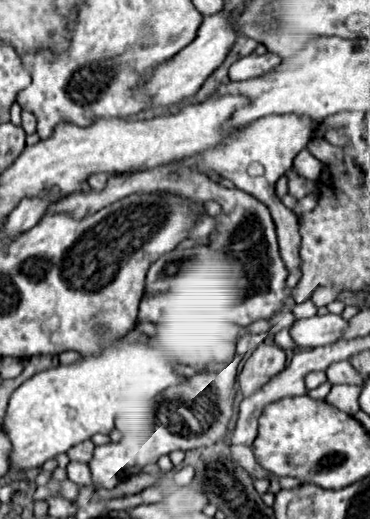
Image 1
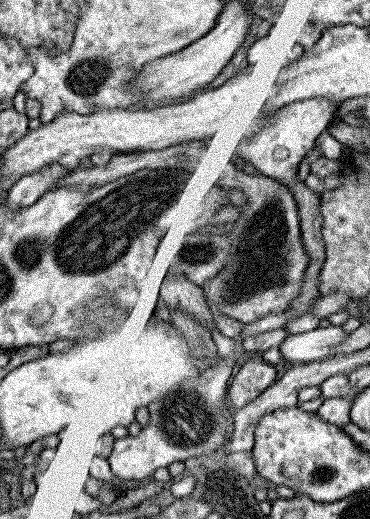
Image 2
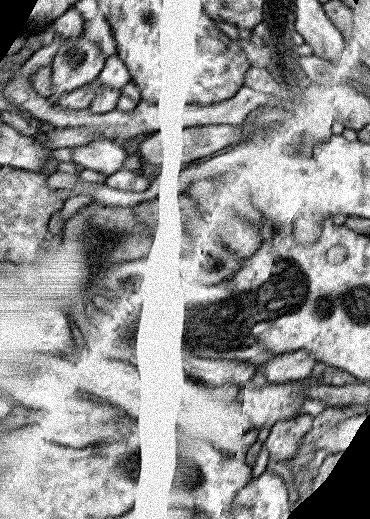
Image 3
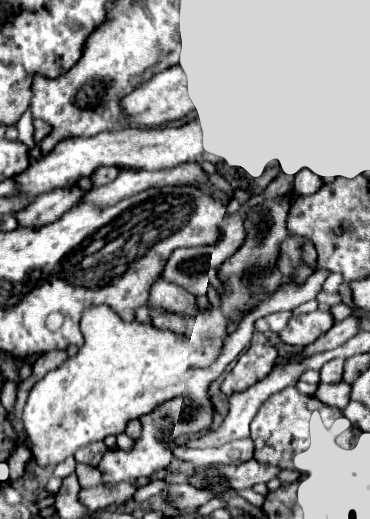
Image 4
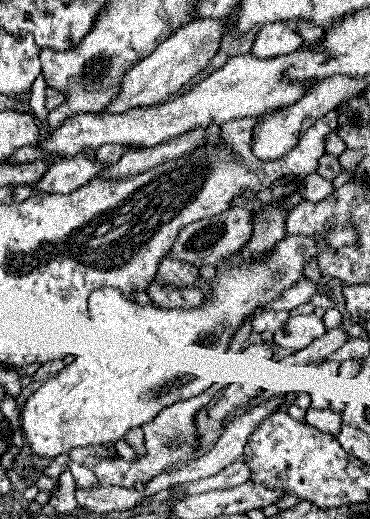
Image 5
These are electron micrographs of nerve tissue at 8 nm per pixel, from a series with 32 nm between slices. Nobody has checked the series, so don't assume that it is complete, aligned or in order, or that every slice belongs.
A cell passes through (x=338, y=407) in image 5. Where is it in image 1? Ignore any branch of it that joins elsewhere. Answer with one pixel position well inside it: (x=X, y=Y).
(x=368, y=361)

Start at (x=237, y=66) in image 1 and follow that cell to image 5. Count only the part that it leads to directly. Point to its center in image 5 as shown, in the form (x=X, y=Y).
(x=277, y=39)

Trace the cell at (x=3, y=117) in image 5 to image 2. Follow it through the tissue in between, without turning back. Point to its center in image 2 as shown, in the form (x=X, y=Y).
(x=10, y=126)

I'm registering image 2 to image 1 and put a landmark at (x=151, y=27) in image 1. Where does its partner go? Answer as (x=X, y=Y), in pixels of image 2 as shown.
(x=150, y=25)

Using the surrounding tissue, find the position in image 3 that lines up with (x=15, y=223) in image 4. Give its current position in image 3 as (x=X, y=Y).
(x=312, y=366)

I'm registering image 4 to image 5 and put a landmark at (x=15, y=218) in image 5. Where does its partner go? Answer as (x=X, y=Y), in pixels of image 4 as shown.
(x=4, y=248)

